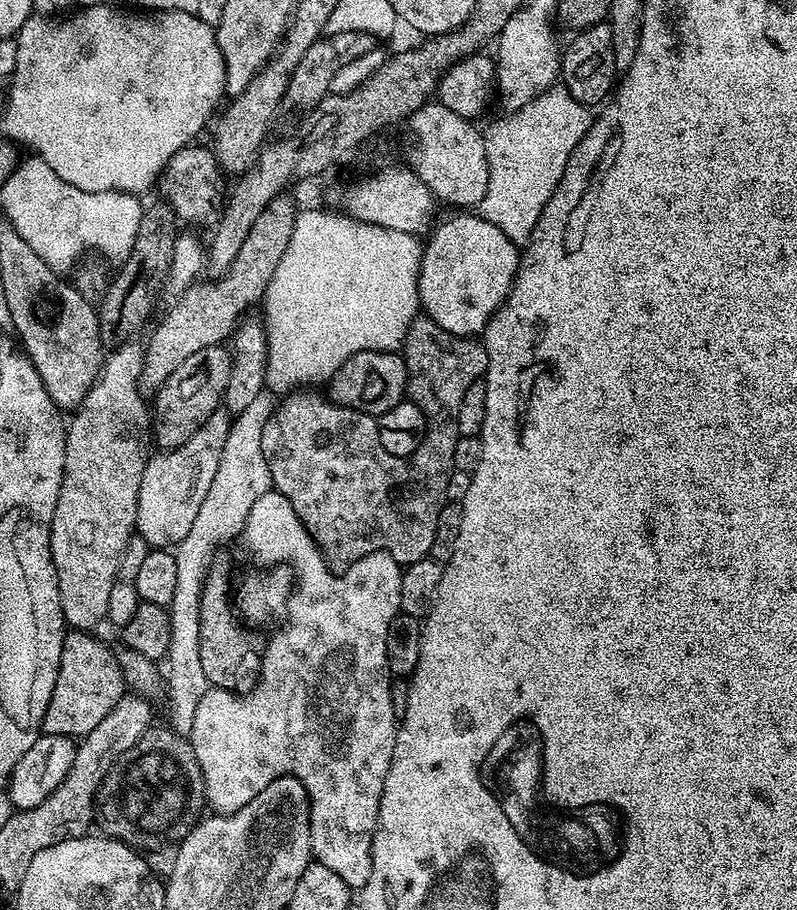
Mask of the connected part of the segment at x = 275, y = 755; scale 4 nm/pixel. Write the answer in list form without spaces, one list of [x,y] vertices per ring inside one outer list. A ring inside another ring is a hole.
[[[270,490],[266,494],[262,494],[262,498],[258,498],[258,502],[254,502],[254,507],[250,509],[250,518],[246,518],[246,526],[242,533],[242,541],[246,547],[252,551],[252,556],[257,560],[257,565],[270,566],[266,564],[296,564],[296,592],[292,592],[288,596],[288,613],[284,616],[284,625],[273,634],[268,640],[268,645],[264,648],[264,657],[260,660],[260,666],[258,665],[258,675],[256,677],[256,685],[246,693],[231,692],[225,688],[213,688],[209,687],[206,694],[202,694],[202,702],[198,702],[198,710],[194,710],[194,726],[192,727],[191,741],[192,749],[194,750],[194,758],[198,758],[198,766],[202,770],[202,778],[204,779],[204,799],[207,807],[216,814],[227,814],[230,812],[237,812],[242,810],[242,806],[246,806],[246,802],[250,802],[250,798],[254,798],[262,790],[266,790],[266,786],[270,786],[270,782],[274,782],[278,778],[283,776],[293,776],[298,778],[304,789],[308,791],[308,805],[310,806],[310,838],[312,839],[312,854],[315,863],[326,866],[326,870],[334,870],[334,874],[338,874],[338,878],[342,878],[342,882],[346,882],[346,886],[353,890],[359,890],[363,888],[365,882],[370,878],[370,866],[372,865],[372,843],[374,842],[374,830],[376,829],[376,823],[378,822],[378,806],[382,802],[382,786],[386,782],[386,774],[390,770],[390,762],[394,758],[394,742],[396,741],[396,730],[398,727],[398,717],[394,712],[394,708],[391,705],[390,700],[390,686],[393,677],[388,671],[388,663],[386,662],[386,630],[390,630],[390,622],[394,622],[394,618],[399,614],[400,610],[400,595],[402,594],[402,566],[398,561],[395,561],[388,552],[374,552],[368,553],[360,560],[354,562],[349,566],[345,572],[338,573],[332,572],[328,568],[328,563],[324,558],[323,553],[320,551],[319,546],[316,544],[314,537],[309,534],[306,526],[298,518],[298,514],[294,514],[294,506],[290,506],[290,502],[285,498],[281,492]]]

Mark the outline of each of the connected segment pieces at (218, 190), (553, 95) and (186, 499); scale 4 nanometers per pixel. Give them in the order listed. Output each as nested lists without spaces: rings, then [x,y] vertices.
[[[193,142],[185,144],[182,150],[172,155],[160,174],[158,189],[164,195],[161,196],[163,203],[170,205],[176,212],[177,221],[212,226],[222,212],[222,197],[226,192],[223,178],[225,179],[220,165],[216,163],[213,149],[203,148],[200,142]]]
[[[553,86],[526,106],[511,111],[504,115],[506,117],[502,120],[496,120],[488,129],[483,129],[488,181],[486,194],[478,205],[478,212],[486,222],[494,222],[494,226],[498,226],[502,234],[506,234],[514,241],[527,241],[538,218],[542,218],[546,202],[550,202],[554,190],[558,190],[558,182],[562,182],[562,174],[566,170],[566,162],[570,162],[570,154],[574,154],[574,146],[578,146],[586,130],[590,130],[594,116],[588,112],[591,112],[589,105],[578,102],[578,98],[574,98],[574,94],[570,94],[568,88]]]
[[[217,410],[185,444],[177,448],[157,451],[149,455],[146,470],[142,470],[142,486],[138,486],[138,514],[136,515],[136,532],[142,539],[156,550],[168,550],[182,542],[194,526],[194,517],[202,507],[202,501],[210,490],[210,482],[214,482],[214,473],[218,470],[218,462],[222,462],[222,450],[226,438],[230,434],[233,417],[227,411]]]

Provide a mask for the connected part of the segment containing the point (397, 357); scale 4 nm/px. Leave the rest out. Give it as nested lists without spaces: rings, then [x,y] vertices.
[[[359,352],[351,356],[327,381],[327,399],[344,408],[353,408],[374,417],[386,414],[386,410],[398,406],[406,399],[408,371],[403,355],[395,352]]]

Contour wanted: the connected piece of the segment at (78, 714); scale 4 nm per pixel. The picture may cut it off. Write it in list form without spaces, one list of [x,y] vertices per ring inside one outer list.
[[[69,631],[62,642],[62,662],[58,666],[54,694],[50,694],[50,706],[46,706],[43,735],[82,738],[118,706],[124,695],[124,679],[122,670],[118,670],[115,651],[91,631]]]

